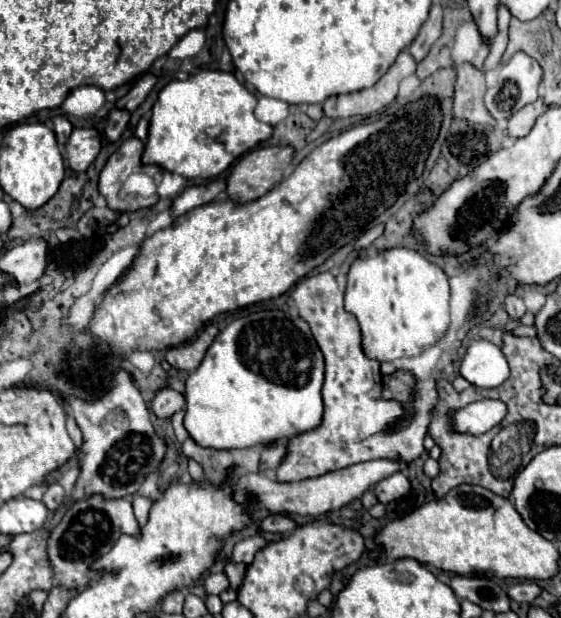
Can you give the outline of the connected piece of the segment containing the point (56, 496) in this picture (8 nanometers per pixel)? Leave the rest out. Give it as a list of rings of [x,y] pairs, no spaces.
[[[53,482],[53,484],[47,486],[47,492],[43,494],[43,504],[47,506],[49,512],[55,512],[61,506],[63,498],[65,498],[65,490],[61,488],[61,484]]]

